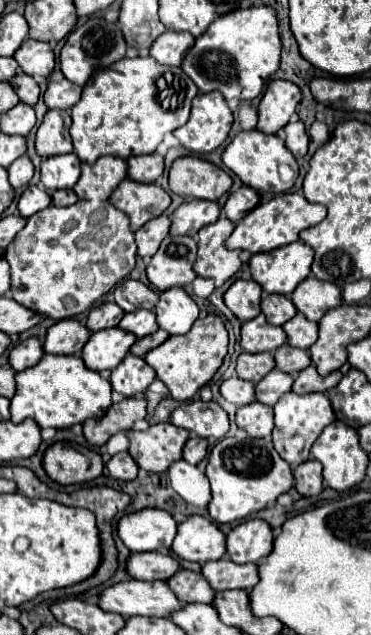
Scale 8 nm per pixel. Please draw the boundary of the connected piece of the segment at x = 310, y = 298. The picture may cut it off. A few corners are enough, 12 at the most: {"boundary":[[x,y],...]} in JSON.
{"boundary":[[314,275],[290,295],[310,321],[342,305],[340,289]]}

